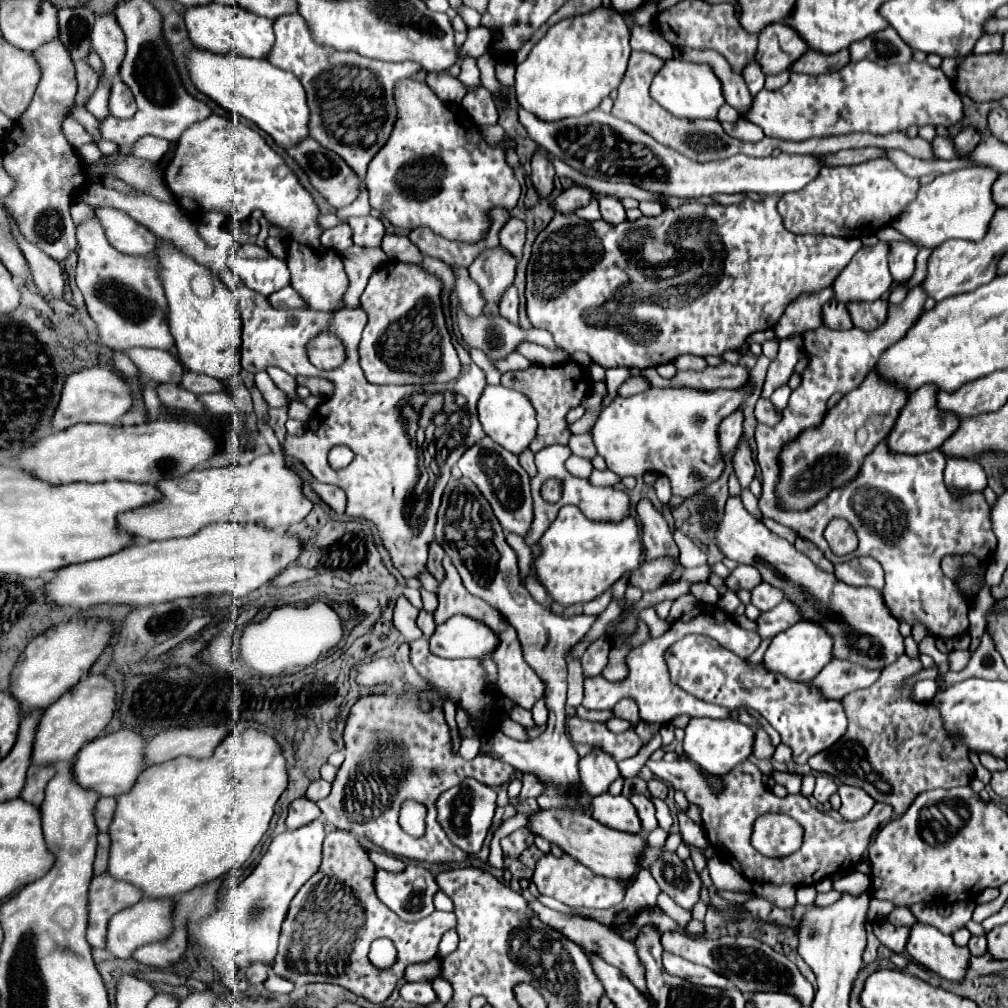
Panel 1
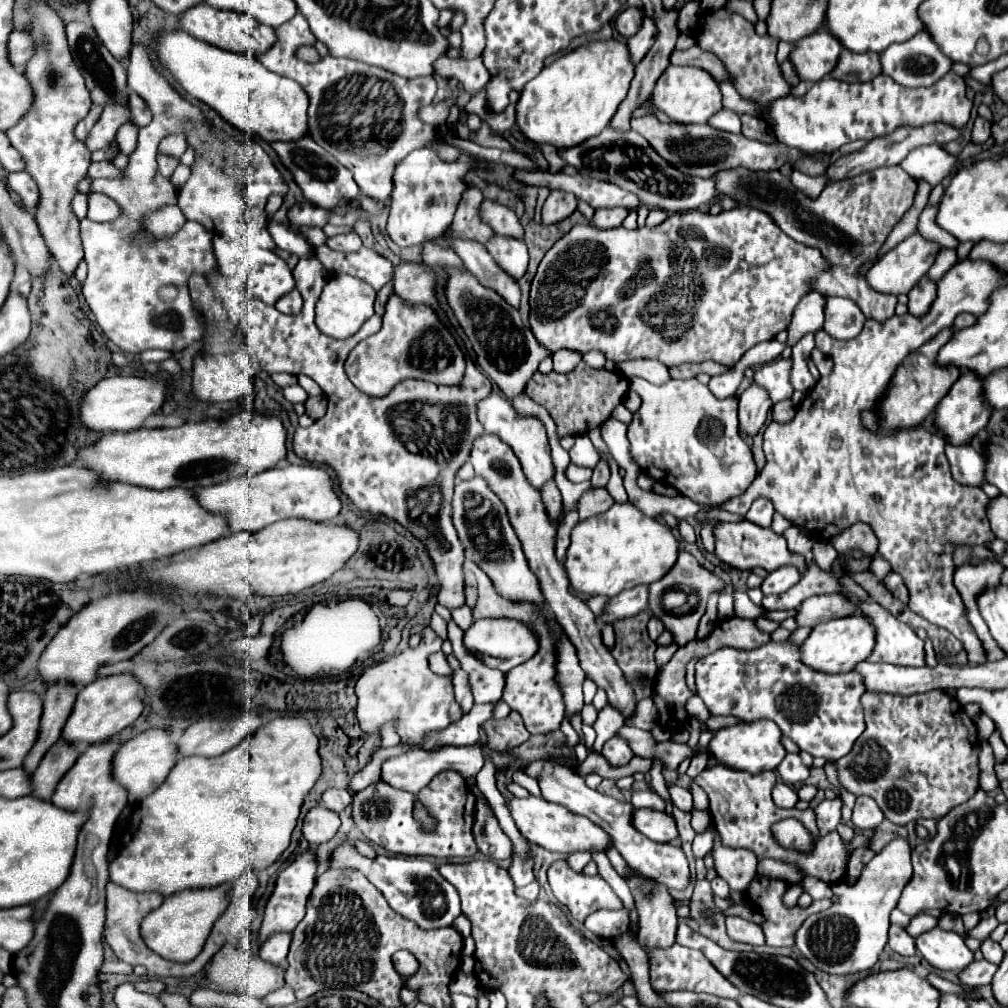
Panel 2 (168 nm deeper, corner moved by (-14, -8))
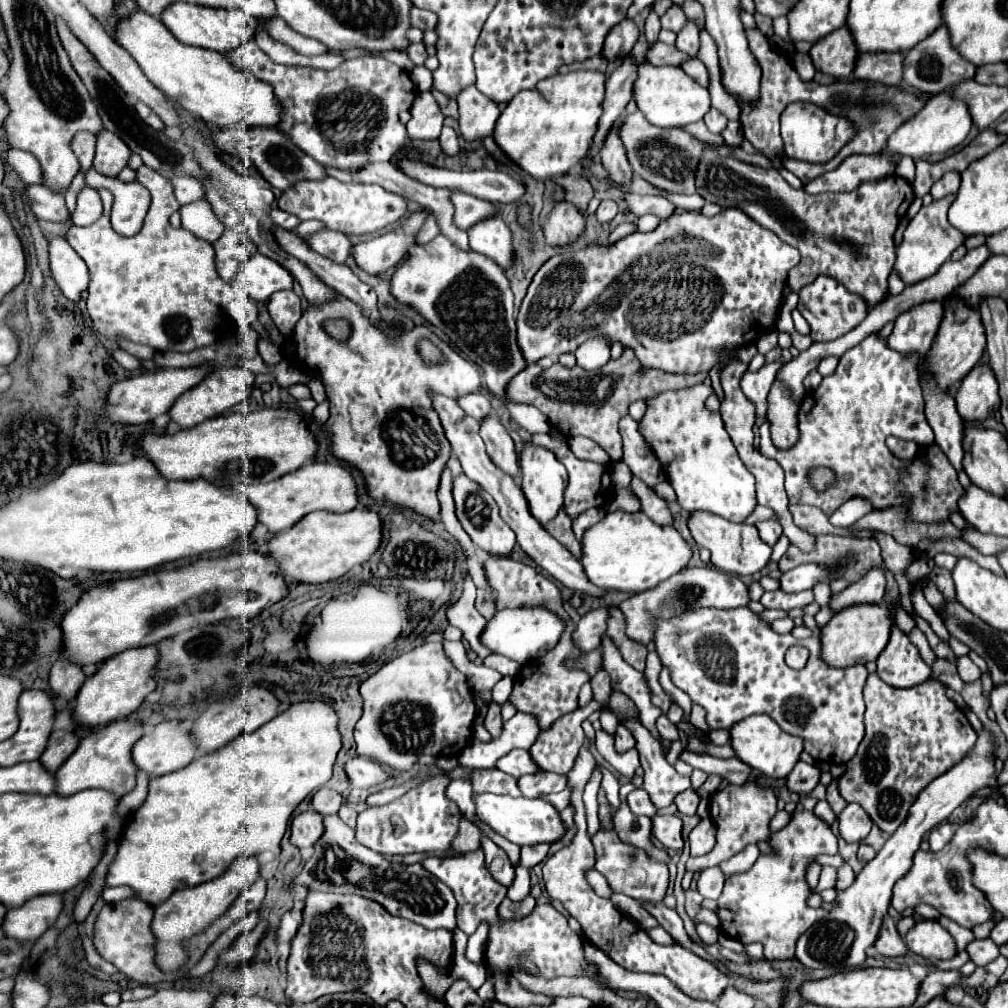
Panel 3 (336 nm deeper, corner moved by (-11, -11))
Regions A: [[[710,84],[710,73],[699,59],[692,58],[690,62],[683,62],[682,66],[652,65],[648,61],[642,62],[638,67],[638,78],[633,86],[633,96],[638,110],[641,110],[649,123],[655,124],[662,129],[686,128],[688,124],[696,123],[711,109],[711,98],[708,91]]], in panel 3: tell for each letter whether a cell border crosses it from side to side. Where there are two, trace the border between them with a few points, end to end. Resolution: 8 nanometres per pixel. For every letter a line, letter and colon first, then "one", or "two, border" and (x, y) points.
A: two, border (681, 67), (702, 86), (707, 88)

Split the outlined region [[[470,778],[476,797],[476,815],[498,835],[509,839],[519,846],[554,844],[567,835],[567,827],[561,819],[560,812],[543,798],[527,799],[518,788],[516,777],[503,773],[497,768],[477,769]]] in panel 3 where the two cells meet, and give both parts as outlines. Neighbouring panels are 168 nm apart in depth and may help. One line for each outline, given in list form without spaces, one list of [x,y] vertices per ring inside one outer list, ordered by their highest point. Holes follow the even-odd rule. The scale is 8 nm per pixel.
[[[497,768],[477,769],[473,770],[471,774],[473,793],[477,795],[492,793],[514,798],[522,796],[517,785],[518,779]]]
[[[492,793],[478,794],[476,797],[476,815],[498,835],[509,839],[519,846],[554,844],[567,835],[567,827],[561,819],[560,812],[549,801],[543,798],[527,799],[526,797],[508,797]]]

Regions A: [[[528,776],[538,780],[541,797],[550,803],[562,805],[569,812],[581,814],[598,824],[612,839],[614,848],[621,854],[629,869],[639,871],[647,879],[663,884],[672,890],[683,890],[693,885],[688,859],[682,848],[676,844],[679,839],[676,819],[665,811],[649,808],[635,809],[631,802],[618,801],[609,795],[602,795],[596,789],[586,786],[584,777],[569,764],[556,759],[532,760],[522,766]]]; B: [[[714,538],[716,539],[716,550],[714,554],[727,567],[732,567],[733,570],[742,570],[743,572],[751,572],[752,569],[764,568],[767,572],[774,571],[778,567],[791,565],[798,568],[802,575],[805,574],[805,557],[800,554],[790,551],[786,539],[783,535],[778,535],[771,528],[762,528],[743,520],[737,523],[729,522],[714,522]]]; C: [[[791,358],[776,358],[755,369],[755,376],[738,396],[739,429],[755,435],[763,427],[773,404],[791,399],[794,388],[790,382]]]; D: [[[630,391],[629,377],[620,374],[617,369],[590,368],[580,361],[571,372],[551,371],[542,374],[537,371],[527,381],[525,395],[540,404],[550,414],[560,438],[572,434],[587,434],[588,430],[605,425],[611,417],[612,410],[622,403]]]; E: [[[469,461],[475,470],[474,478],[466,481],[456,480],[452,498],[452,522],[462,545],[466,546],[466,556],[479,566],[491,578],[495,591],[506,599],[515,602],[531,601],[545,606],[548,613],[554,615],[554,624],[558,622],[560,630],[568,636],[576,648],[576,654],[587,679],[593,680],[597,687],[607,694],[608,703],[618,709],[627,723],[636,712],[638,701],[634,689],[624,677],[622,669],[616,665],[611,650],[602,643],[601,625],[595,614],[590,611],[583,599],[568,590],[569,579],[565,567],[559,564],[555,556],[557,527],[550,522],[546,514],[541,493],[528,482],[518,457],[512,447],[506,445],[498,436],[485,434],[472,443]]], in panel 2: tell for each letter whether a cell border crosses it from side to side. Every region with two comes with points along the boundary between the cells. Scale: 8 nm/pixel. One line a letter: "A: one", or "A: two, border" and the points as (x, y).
A: two, border (635, 809), (630, 817), (630, 822), (634, 827), (653, 841), (675, 843)
B: one
C: two, border (752, 381), (761, 385), (775, 402)
D: one
E: two, border (475, 475), (479, 475), (485, 481), (503, 504), (527, 564), (537, 580), (544, 604)

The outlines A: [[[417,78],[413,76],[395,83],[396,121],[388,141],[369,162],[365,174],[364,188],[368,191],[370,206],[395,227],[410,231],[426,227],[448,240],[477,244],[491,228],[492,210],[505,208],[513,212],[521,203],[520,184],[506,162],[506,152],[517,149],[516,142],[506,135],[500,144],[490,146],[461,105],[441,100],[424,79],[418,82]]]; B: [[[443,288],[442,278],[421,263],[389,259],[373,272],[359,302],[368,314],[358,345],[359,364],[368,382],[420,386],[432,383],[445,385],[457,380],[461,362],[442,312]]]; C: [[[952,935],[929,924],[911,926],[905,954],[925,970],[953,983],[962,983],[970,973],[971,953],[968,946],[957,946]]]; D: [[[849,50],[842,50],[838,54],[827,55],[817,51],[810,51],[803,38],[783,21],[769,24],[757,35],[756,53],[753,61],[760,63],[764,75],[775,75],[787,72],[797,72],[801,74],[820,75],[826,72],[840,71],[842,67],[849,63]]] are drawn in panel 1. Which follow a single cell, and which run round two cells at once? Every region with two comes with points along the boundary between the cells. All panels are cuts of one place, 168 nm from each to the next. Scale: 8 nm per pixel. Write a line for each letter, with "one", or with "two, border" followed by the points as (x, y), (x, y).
A: one
B: one
C: one
D: two, border (808, 50), (790, 66), (788, 71)

